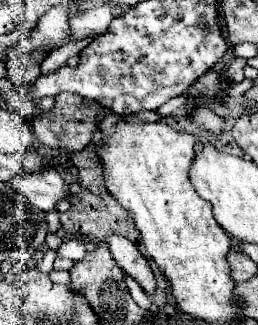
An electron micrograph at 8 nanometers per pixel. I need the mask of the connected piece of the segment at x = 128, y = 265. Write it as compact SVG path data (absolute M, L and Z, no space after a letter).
M110 236L108 238L108 246L110 246L110 252L112 252L116 264L126 274L130 274L142 286L142 290L148 296L154 294L156 280L154 280L152 268L148 264L148 260L138 252L138 248L130 240L126 240L124 236Z

